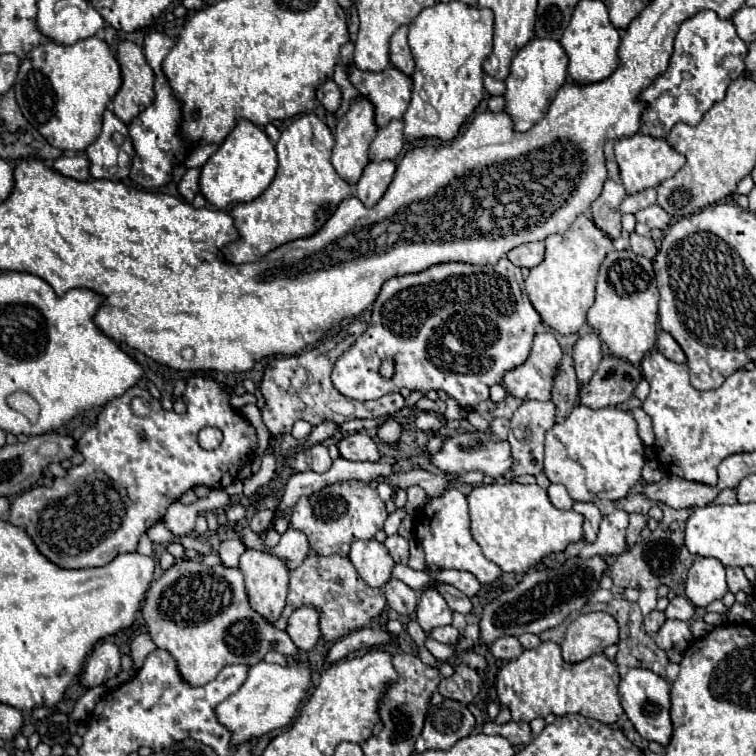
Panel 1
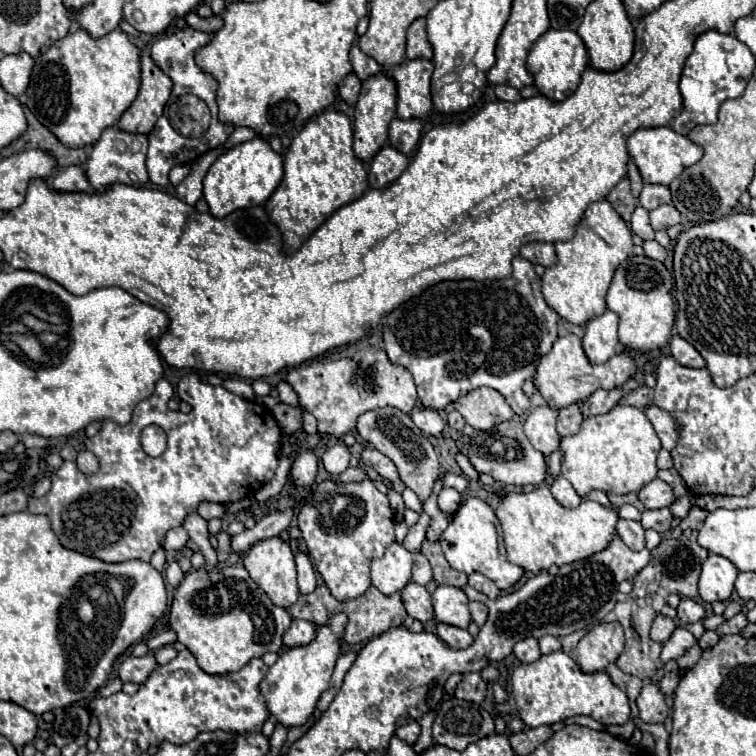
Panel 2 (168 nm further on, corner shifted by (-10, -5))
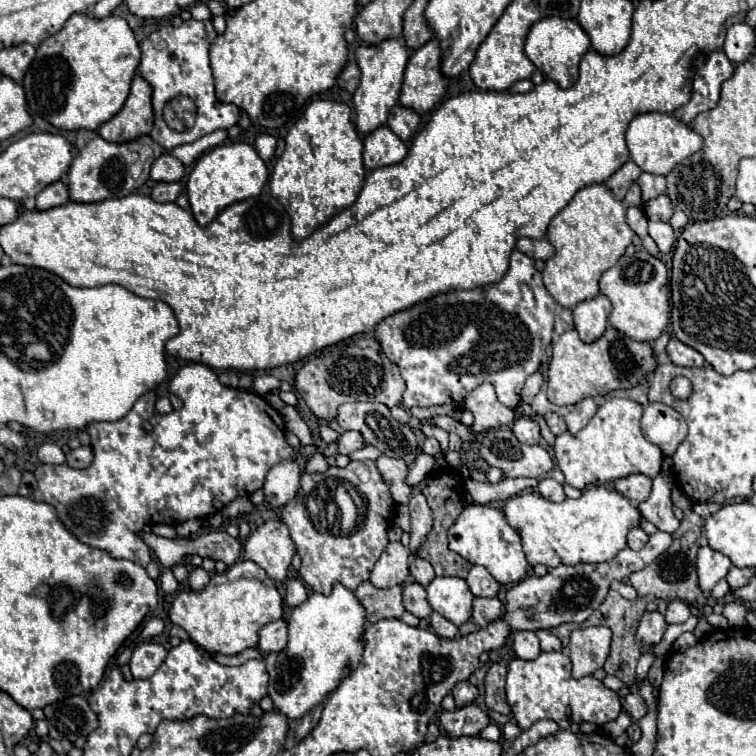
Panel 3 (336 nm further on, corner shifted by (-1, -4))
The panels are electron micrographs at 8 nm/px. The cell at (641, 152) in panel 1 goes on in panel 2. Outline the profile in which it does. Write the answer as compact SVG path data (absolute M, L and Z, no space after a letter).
M668 126L638 128L628 138L628 152L630 152L632 160L636 162L636 166L638 166L646 184L664 184L664 186L668 186L676 176L680 176L684 168L696 164L704 154L702 146L694 144L688 136L678 134Z

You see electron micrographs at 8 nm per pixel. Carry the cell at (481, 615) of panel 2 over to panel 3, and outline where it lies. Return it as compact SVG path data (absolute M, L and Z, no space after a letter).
M475 597L473 599L473 615L471 615L471 621L479 627L485 627L487 623L495 621L501 617L501 611L503 611L503 603L493 597L493 599L481 599L481 597Z

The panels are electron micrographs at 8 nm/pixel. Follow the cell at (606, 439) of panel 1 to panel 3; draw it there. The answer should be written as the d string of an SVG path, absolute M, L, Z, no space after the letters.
M607 399L595 413L595 417L583 427L577 435L563 433L557 437L555 463L565 475L565 483L575 489L585 489L587 485L613 483L615 479L623 479L623 475L643 473L647 477L655 477L661 471L663 453L659 447L643 439L639 421L643 407L631 399Z

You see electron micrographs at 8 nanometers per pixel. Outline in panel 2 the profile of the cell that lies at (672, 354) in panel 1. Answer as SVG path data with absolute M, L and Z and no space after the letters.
M674 336L670 342L670 354L674 356L674 360L686 368L704 368L706 360L696 352L696 348L692 344L688 344L682 336Z

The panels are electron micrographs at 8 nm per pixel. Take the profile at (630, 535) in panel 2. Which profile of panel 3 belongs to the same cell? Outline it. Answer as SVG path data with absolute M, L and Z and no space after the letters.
M631 527L631 531L627 533L627 547L637 551L647 543L647 539L649 539L649 535L641 527Z

